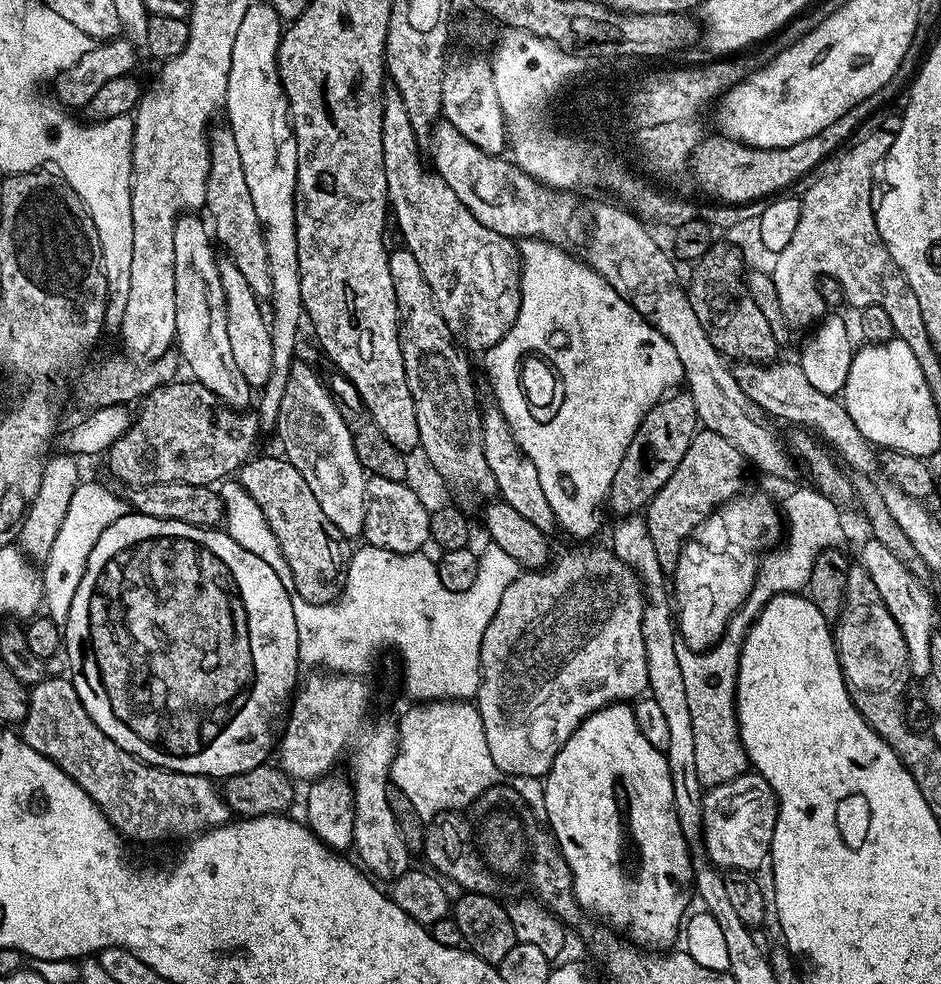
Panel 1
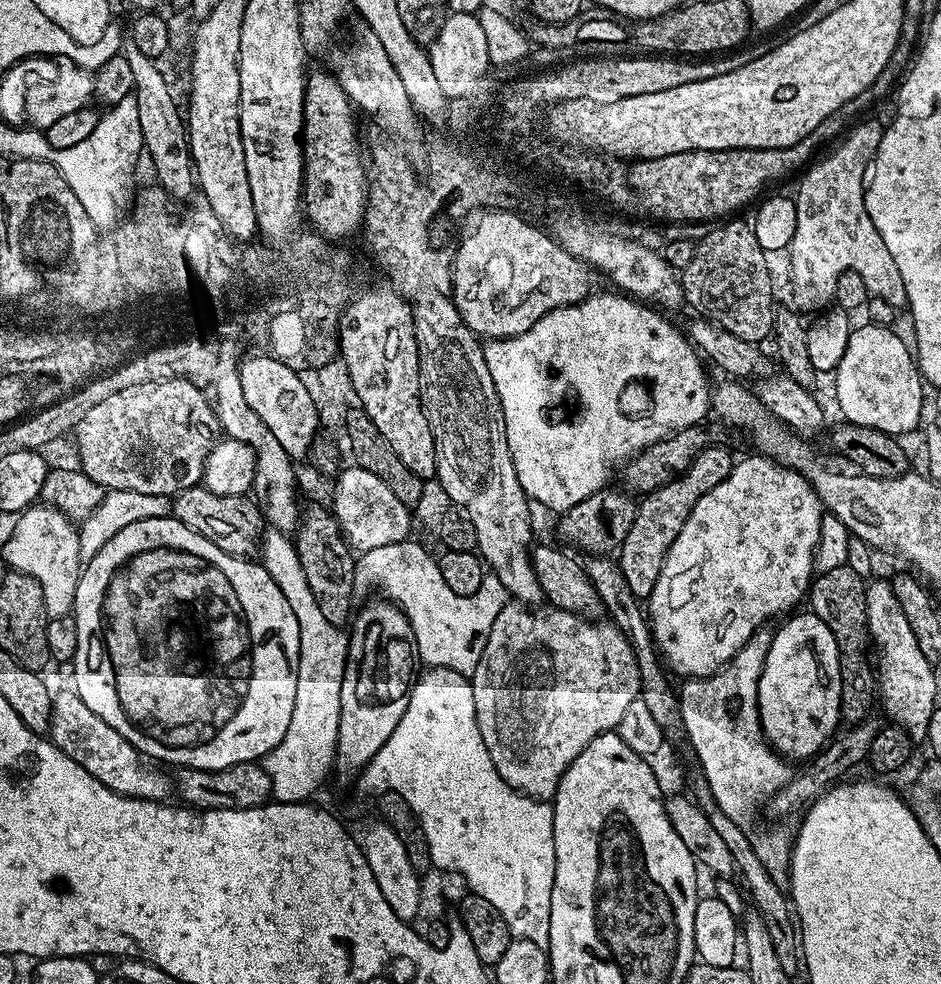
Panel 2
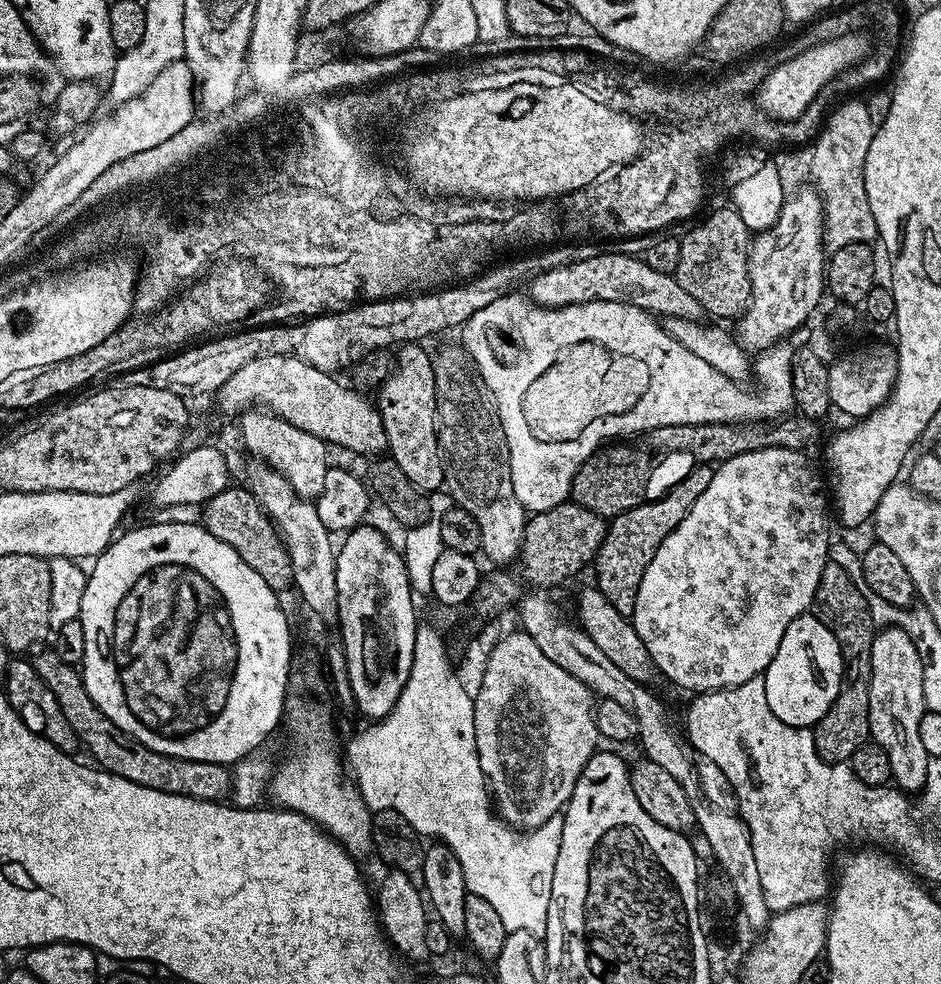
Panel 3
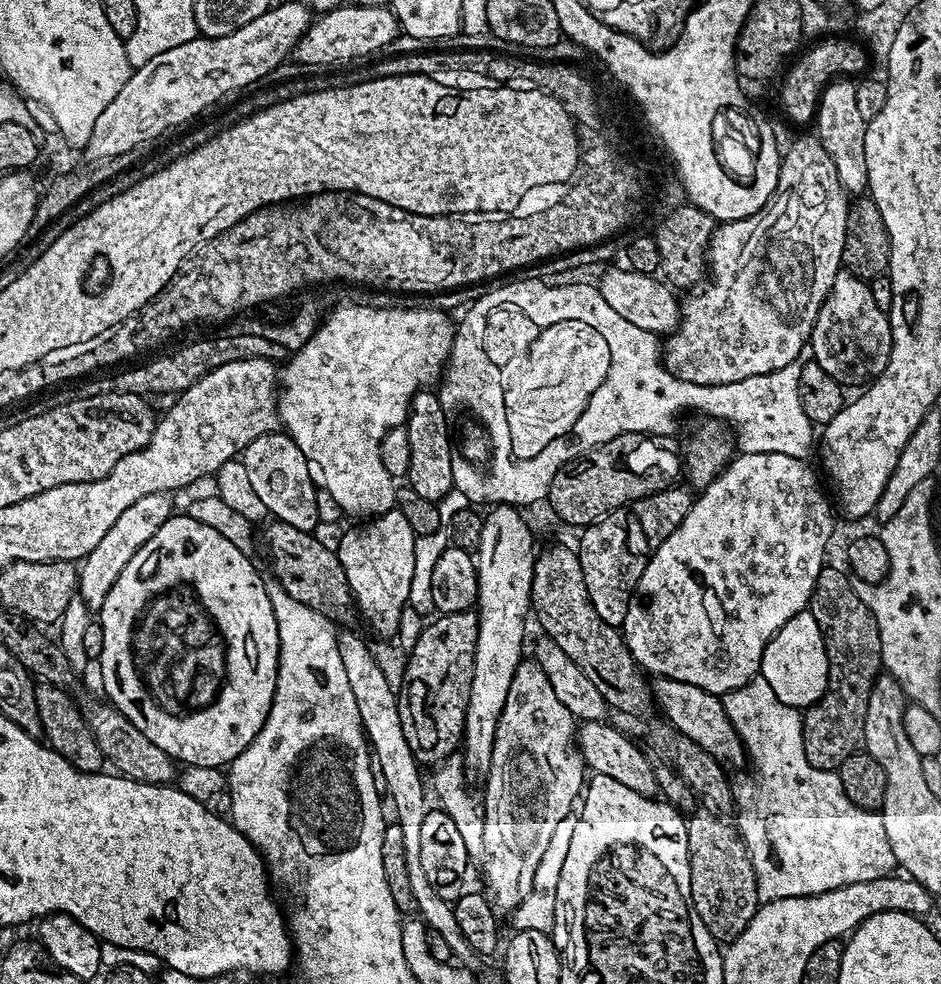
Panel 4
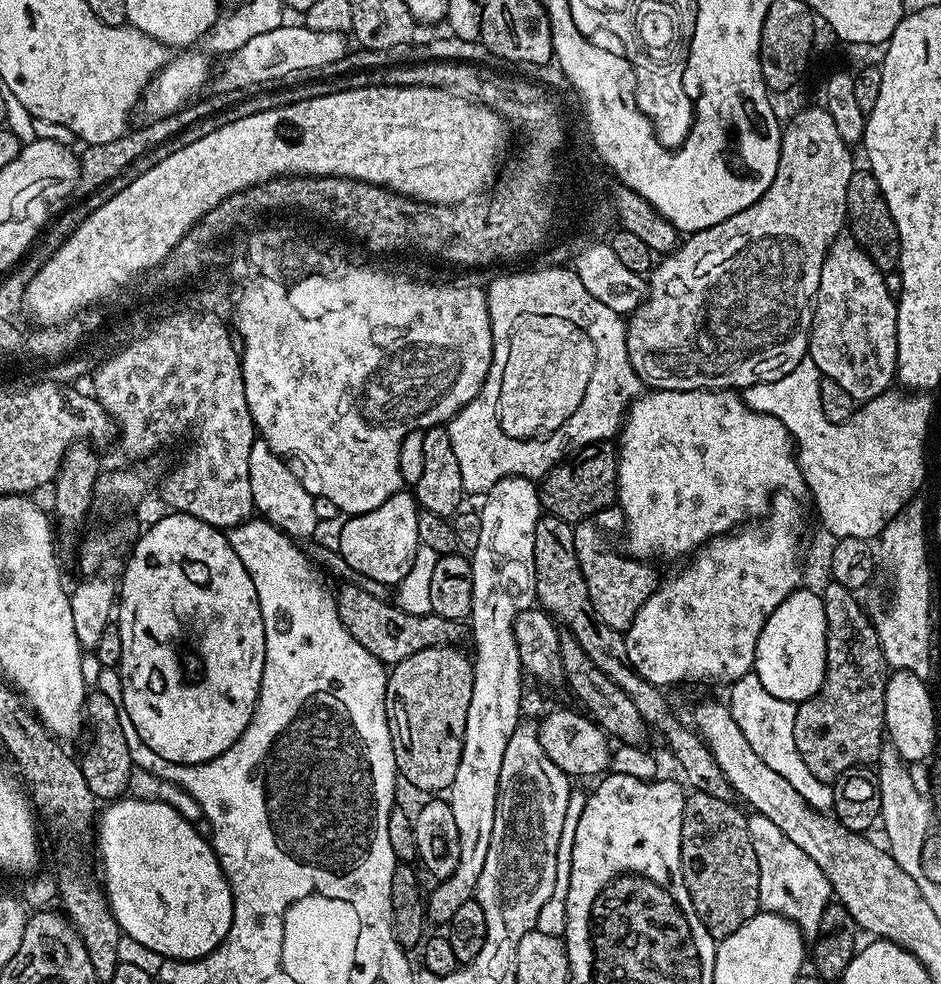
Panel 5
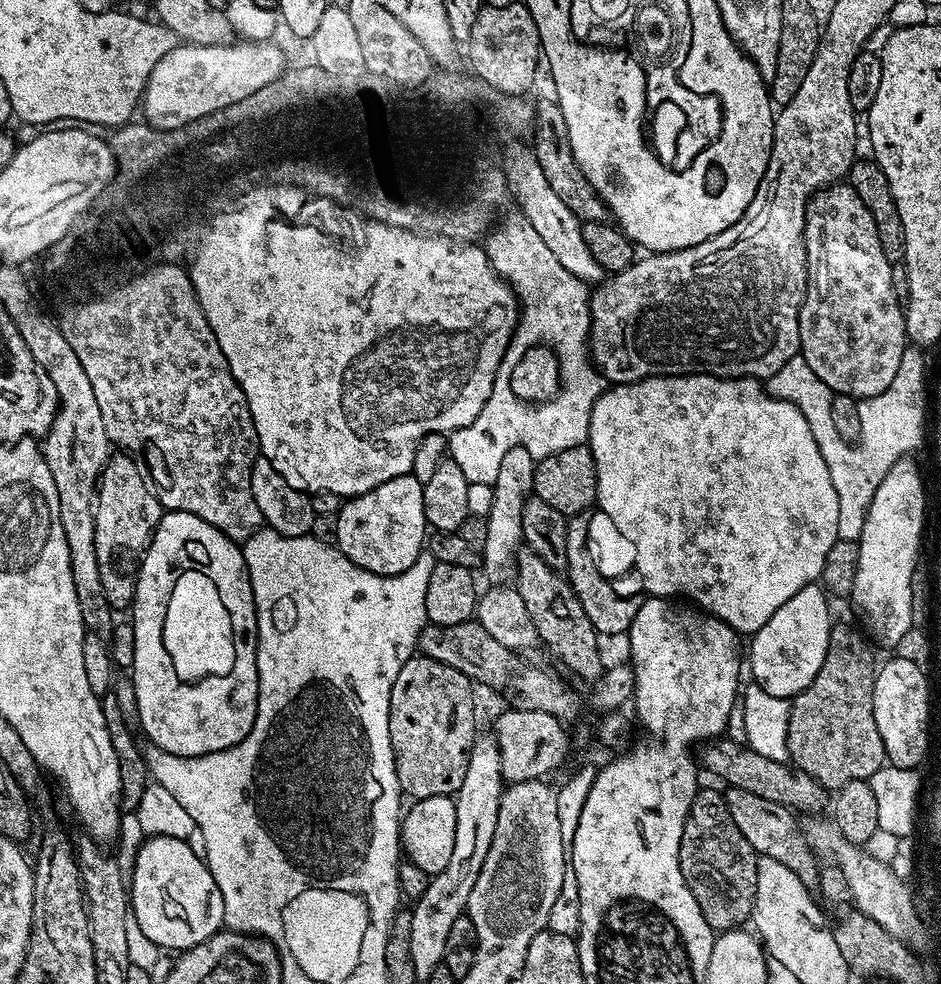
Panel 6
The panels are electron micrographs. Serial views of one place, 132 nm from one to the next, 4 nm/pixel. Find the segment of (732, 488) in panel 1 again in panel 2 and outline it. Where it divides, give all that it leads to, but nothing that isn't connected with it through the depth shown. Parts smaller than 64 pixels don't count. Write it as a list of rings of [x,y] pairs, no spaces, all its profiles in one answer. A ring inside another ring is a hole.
[[[723,443],[709,444],[694,458],[687,472],[647,493],[639,501],[634,526],[630,526],[630,534],[626,534],[618,549],[618,563],[626,578],[626,586],[630,586],[630,590],[638,598],[647,598],[652,592],[654,582],[662,570],[668,547],[674,542],[674,538],[678,538],[678,530],[682,530],[698,498],[714,490],[714,486],[718,486],[718,482],[722,482],[722,478],[730,474],[734,455],[732,456],[730,449],[724,447]]]

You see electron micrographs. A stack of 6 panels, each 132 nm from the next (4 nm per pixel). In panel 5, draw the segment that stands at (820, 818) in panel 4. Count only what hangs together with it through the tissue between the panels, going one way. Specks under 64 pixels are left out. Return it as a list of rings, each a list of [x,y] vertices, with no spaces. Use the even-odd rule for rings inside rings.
[[[755,670],[747,672],[742,678],[735,680],[731,688],[732,697],[727,697],[727,706],[732,712],[734,722],[738,722],[746,742],[750,742],[754,754],[758,754],[758,758],[762,758],[762,762],[766,762],[766,766],[770,766],[770,770],[782,774],[782,778],[786,778],[786,782],[790,782],[790,786],[794,786],[794,790],[798,790],[798,794],[802,794],[802,798],[808,804],[813,806],[831,805],[832,784],[814,778],[814,774],[810,774],[810,766],[806,766],[806,762],[802,762],[796,749],[794,742],[796,704],[791,700],[774,698],[774,694],[770,694],[770,690],[766,690],[766,686],[762,686]],[[752,814],[747,819],[750,839],[758,858],[761,909],[786,917],[799,926],[805,937],[815,937],[824,908],[834,896],[826,874],[822,874],[822,870],[818,870],[818,862],[814,862],[810,854],[798,850],[798,846],[794,846],[794,842],[790,842],[790,838],[770,822],[770,818]]]

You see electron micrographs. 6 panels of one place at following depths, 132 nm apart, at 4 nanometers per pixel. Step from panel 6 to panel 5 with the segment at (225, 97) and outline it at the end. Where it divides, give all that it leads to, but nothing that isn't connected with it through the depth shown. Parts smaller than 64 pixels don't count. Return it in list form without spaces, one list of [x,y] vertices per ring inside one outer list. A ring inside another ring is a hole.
[[[285,22],[278,30],[270,30],[266,34],[258,34],[258,38],[250,38],[250,42],[242,46],[242,50],[231,53],[225,59],[228,61],[220,72],[220,88],[224,92],[236,92],[239,88],[252,90],[257,86],[287,81],[292,78],[287,76],[292,76],[295,72],[315,73],[312,72],[315,68],[316,71],[322,70],[348,55],[350,45],[347,39],[349,37],[340,30],[321,30],[309,28],[300,22]]]

